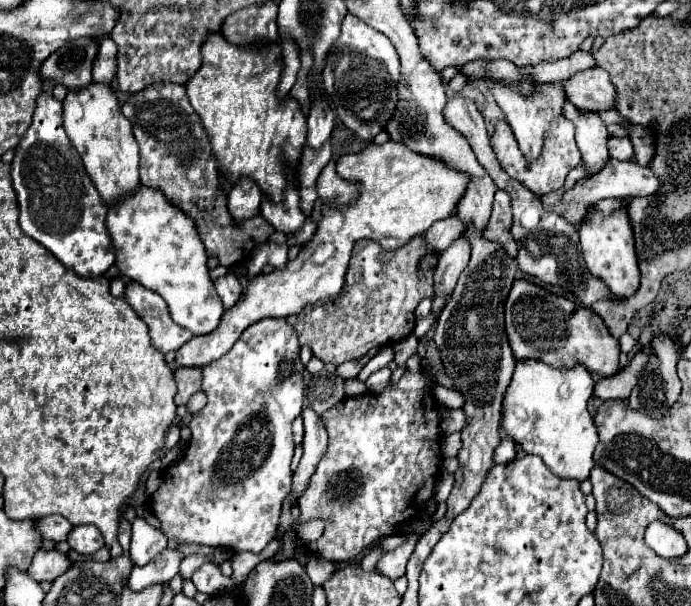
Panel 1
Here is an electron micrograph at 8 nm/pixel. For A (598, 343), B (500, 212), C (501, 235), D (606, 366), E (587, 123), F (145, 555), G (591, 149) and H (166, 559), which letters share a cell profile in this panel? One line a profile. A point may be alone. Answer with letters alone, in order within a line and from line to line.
A D
B C
E G
F
H

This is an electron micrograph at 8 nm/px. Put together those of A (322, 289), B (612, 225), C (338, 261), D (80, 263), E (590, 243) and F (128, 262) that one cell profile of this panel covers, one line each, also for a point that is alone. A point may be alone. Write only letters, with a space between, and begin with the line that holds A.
A C
B E
D
F

